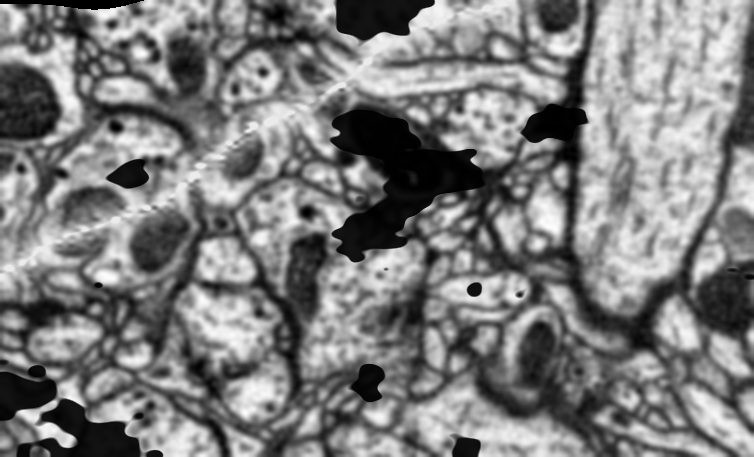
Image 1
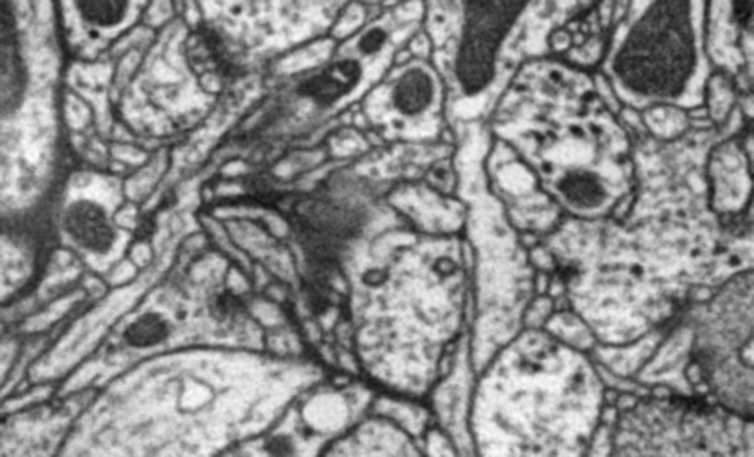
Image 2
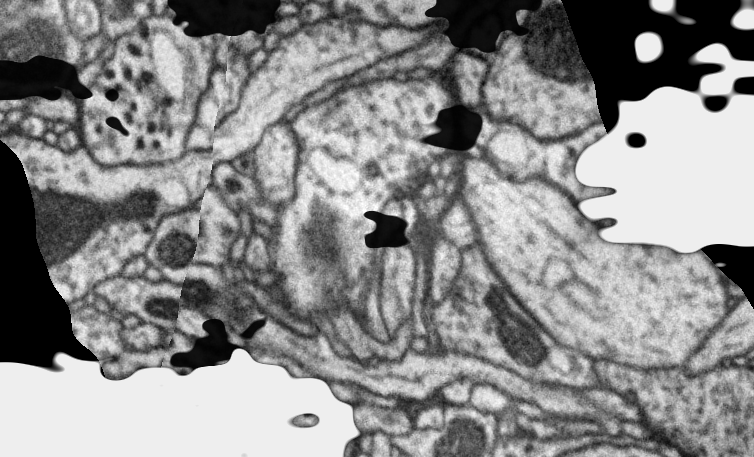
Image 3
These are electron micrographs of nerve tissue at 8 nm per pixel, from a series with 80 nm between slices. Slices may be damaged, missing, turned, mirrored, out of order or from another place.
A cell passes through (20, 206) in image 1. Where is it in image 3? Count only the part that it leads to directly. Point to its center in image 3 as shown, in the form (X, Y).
(84, 17)

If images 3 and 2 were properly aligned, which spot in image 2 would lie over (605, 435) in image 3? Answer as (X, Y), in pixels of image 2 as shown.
(29, 360)

